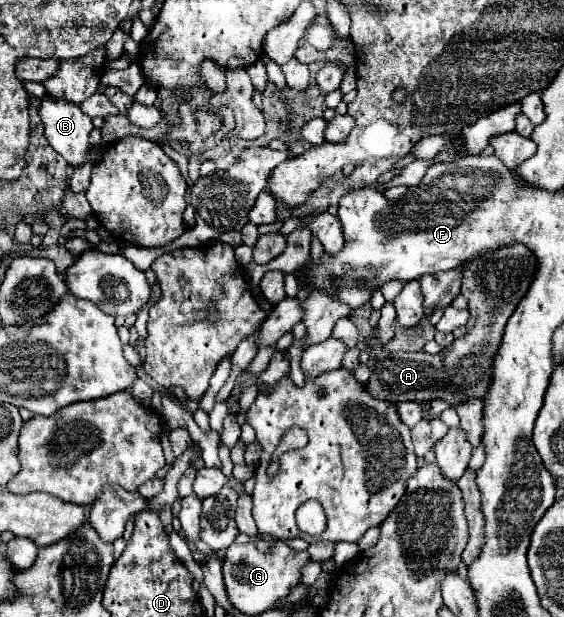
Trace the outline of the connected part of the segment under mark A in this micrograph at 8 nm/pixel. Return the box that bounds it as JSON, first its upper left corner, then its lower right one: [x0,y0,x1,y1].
[365,244,535,406]

